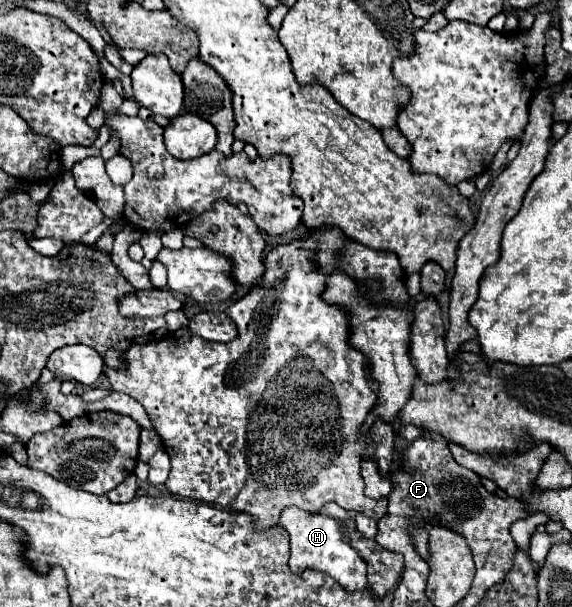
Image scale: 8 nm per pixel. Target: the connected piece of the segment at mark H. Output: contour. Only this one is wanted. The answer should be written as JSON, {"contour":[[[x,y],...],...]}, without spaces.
{"contour":[[[287,507],[283,509],[279,525],[289,533],[289,567],[293,573],[303,573],[305,569],[319,569],[335,577],[347,591],[367,587],[367,565],[361,555],[351,549],[347,541],[343,541],[339,523],[333,517],[327,517],[323,513],[307,513],[299,507]]]}

